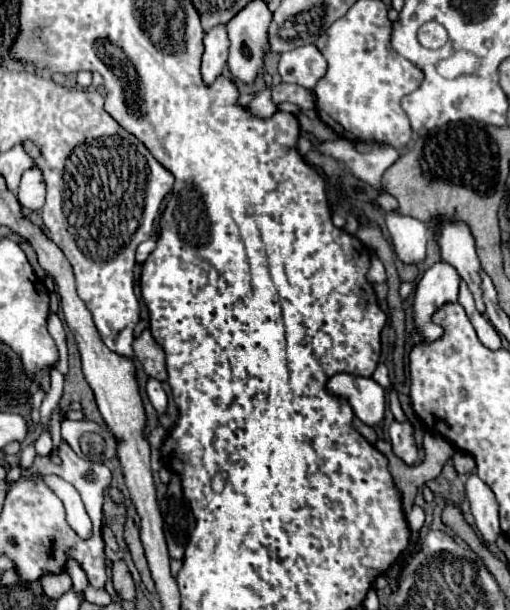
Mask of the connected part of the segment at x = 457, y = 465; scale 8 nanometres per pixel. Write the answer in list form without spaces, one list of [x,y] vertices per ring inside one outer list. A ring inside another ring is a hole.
[[[462,451],[454,453],[454,469],[456,471],[474,471],[474,467],[476,467],[476,463],[468,453],[462,453]]]

